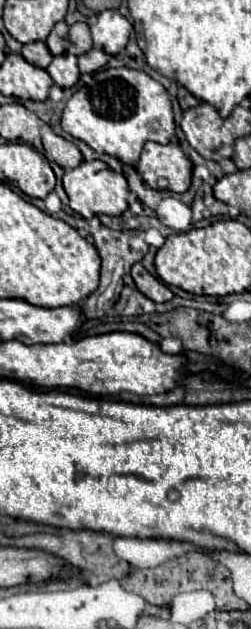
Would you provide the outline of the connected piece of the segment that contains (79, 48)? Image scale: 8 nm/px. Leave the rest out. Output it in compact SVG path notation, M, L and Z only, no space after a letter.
M84 22L72 24L70 26L70 46L68 52L72 52L74 56L86 54L92 48L92 36L90 36L90 28Z

